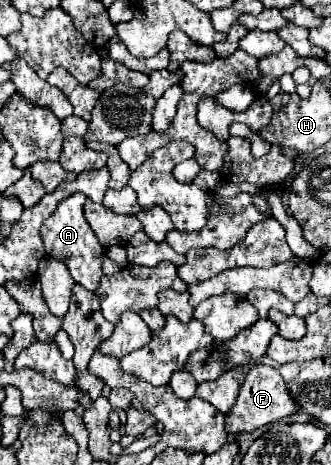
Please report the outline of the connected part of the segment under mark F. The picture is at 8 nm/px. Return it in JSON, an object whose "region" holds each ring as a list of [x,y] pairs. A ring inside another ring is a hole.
{"region":[[[256,364],[250,368],[240,394],[238,394],[238,402],[234,404],[234,408],[226,414],[226,432],[228,434],[238,434],[238,432],[254,432],[260,426],[268,424],[268,422],[276,422],[284,416],[290,416],[296,412],[296,404],[294,400],[288,396],[288,390],[280,380],[270,378],[270,376],[278,376],[278,370],[266,364]]]}

